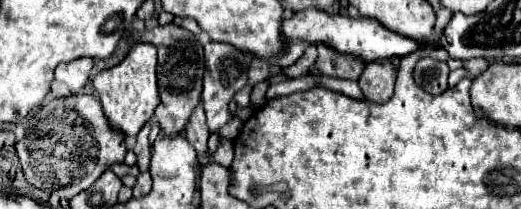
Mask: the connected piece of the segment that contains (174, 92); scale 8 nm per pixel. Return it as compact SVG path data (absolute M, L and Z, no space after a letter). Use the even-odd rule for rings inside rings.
M175 24L157 26L153 30L135 32L135 42L151 42L159 50L159 96L161 104L155 108L155 118L161 126L161 132L167 136L181 134L201 102L201 88L203 88L203 46L199 44L197 36L179 28Z

